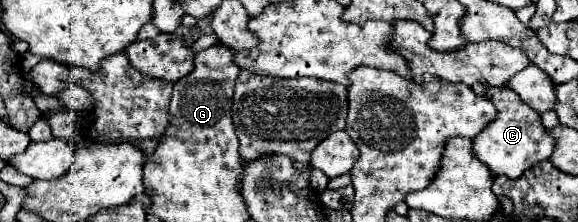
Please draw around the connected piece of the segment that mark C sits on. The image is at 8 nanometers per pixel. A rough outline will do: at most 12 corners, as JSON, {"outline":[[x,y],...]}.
{"outline":[[486,86],[498,108],[472,142],[492,174],[520,178],[556,140],[514,90]]}

